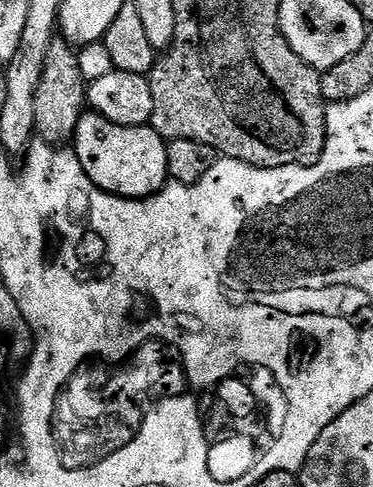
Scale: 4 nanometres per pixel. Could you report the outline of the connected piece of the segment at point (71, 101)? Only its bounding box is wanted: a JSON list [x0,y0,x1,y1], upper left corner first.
[34,38,86,146]

